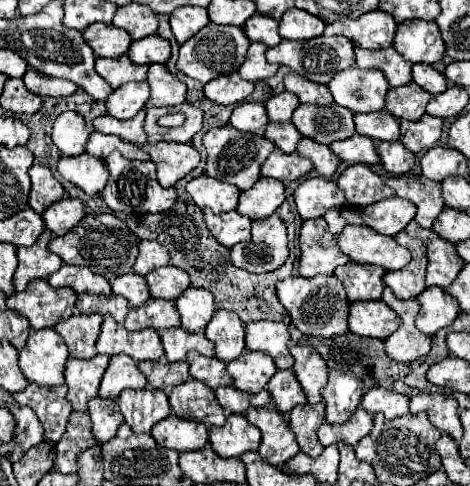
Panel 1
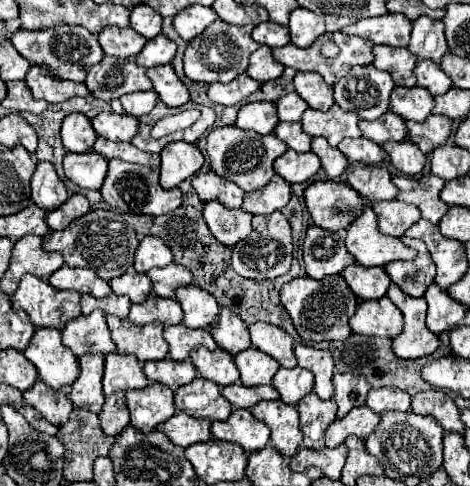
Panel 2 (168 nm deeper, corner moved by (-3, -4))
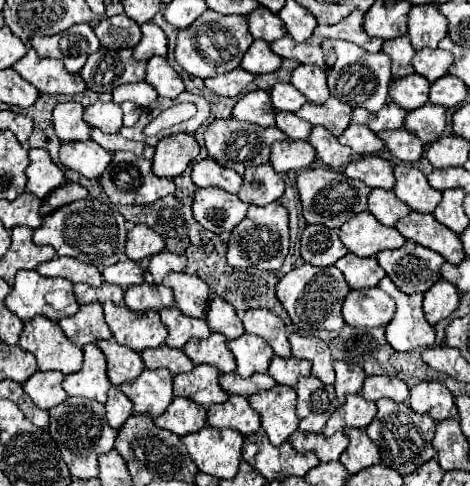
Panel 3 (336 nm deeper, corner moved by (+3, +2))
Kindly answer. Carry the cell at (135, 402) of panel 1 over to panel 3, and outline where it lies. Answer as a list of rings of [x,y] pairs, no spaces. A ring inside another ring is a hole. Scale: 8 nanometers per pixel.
[[[164,368],[144,370],[132,384],[124,382],[120,390],[132,400],[134,414],[150,414],[152,418],[166,412],[172,402],[172,374]]]

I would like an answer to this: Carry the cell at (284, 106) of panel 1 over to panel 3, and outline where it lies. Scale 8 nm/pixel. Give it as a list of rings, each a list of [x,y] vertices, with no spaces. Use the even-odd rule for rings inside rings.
[[[278,82],[270,90],[270,100],[272,100],[272,106],[282,112],[296,112],[306,102],[306,98],[290,82]]]

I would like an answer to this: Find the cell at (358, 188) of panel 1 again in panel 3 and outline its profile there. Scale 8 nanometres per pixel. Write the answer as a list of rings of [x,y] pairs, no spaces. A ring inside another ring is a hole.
[[[362,156],[358,160],[352,160],[344,168],[344,174],[348,178],[356,178],[356,180],[364,182],[370,188],[392,190],[392,186],[394,186],[392,164],[384,158],[378,158],[378,156]]]

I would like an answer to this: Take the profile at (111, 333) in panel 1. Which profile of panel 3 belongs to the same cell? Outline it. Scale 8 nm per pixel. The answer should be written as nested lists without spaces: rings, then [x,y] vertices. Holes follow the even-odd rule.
[[[104,302],[102,308],[106,324],[110,326],[118,344],[132,348],[134,352],[158,348],[164,344],[168,330],[160,322],[156,310],[134,312],[126,306],[116,306],[112,302]]]

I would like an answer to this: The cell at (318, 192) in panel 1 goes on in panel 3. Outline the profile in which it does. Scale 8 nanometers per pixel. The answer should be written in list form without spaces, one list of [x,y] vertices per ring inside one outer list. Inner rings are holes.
[[[314,168],[314,170],[300,170],[296,178],[302,212],[308,224],[324,224],[328,228],[340,228],[346,220],[366,210],[366,198],[370,188],[360,184],[354,178],[348,178],[344,172],[334,172],[330,168]]]

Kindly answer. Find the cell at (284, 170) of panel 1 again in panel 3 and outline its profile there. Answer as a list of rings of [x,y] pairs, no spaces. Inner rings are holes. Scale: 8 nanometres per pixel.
[[[282,140],[272,144],[270,164],[276,172],[298,172],[300,168],[310,168],[310,164],[316,160],[316,154],[312,146],[304,140]]]

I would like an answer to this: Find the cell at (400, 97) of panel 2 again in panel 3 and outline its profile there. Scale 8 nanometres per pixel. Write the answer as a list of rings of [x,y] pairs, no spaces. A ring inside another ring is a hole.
[[[410,74],[404,78],[392,80],[388,94],[400,108],[410,112],[428,102],[428,90],[430,90],[430,82],[424,76]]]

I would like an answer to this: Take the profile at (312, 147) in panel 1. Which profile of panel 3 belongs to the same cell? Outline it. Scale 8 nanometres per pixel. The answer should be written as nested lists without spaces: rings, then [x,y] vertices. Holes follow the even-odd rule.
[[[314,126],[308,142],[314,146],[316,156],[332,170],[340,170],[342,166],[348,164],[350,158],[350,148],[340,144],[336,136],[332,136],[326,128]]]

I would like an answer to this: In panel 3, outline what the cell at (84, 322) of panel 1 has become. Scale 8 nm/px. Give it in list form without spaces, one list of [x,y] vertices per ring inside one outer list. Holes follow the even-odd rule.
[[[98,302],[80,306],[80,310],[74,316],[62,318],[58,324],[64,330],[66,338],[80,348],[90,342],[112,338],[112,332],[102,316],[102,306]]]

